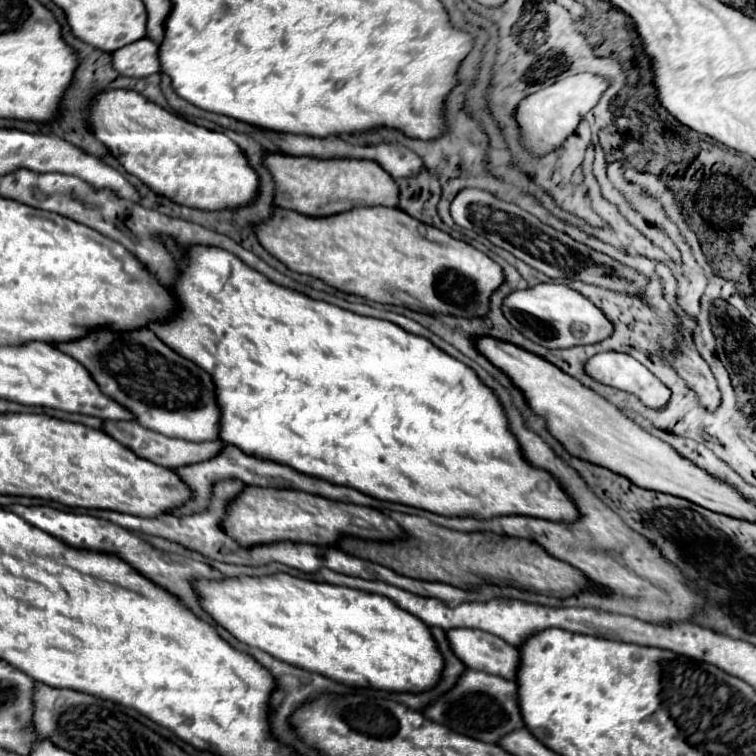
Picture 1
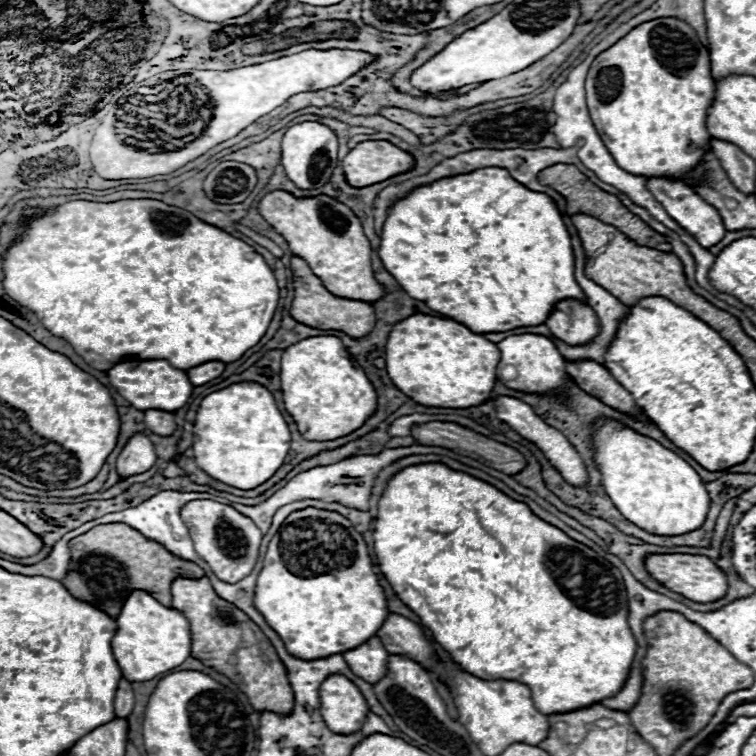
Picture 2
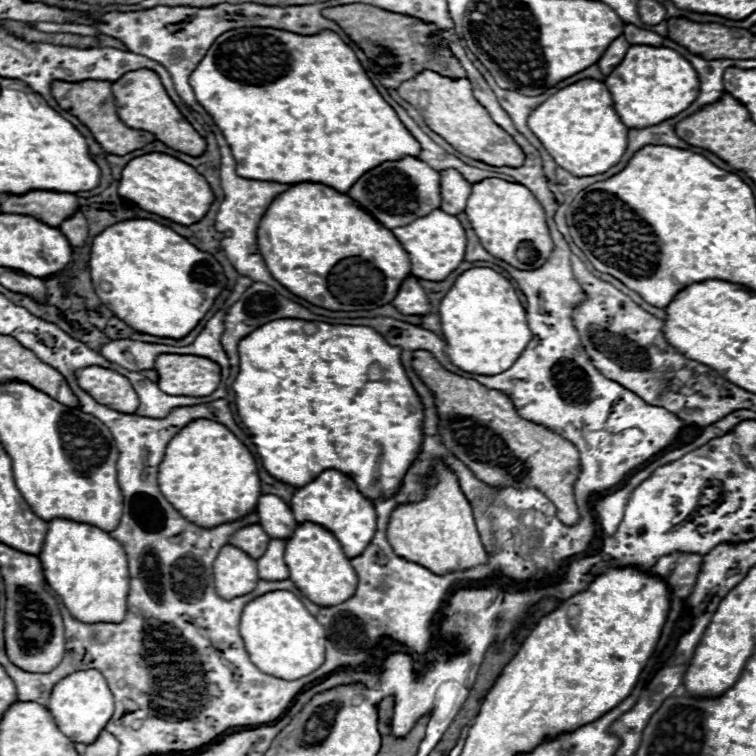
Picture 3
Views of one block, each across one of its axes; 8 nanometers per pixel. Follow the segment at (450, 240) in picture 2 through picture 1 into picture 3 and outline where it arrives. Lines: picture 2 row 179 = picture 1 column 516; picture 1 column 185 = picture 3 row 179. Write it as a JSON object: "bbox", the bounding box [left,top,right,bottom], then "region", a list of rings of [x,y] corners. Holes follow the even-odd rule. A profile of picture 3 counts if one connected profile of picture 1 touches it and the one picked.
{"bbox":[188,26,420,192],"region":[[[262,26],[232,28],[214,40],[188,82],[196,102],[214,118],[232,148],[236,174],[248,180],[322,182],[338,192],[348,192],[366,170],[386,160],[420,154],[420,144],[374,88],[354,50],[332,30],[300,36]]]}

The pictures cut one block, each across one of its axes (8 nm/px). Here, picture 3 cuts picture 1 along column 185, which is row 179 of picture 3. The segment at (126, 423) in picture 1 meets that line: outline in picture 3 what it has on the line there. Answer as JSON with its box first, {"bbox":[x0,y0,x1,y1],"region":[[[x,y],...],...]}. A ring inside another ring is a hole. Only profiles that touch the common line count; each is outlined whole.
{"bbox":[440,170,470,214],"region":[[[440,170],[440,210],[448,214],[460,214],[466,208],[466,200],[470,194],[470,182],[458,170]]]}

